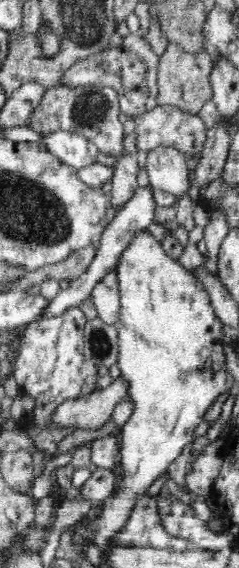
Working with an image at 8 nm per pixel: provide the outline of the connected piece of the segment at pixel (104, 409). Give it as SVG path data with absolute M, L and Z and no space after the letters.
M120 375L106 388L101 388L78 400L66 400L56 412L54 419L64 425L78 425L78 428L100 428L124 399L132 396L132 385L126 375Z

